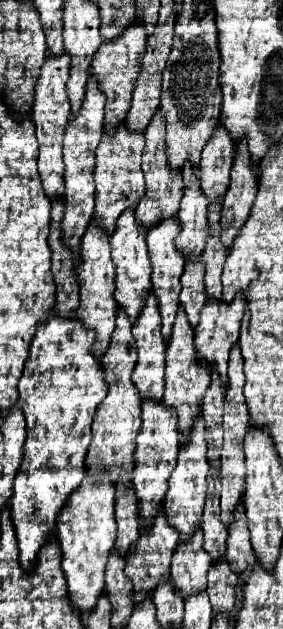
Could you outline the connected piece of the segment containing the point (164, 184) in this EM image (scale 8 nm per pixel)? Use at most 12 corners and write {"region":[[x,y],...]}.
{"region":[[166,117],[144,131],[146,193],[138,221],[148,229],[178,213],[182,171],[166,157]]}

